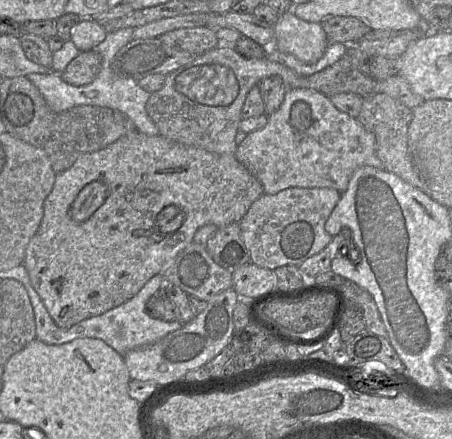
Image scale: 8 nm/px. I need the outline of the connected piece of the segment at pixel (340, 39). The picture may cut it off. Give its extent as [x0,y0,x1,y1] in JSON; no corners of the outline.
[321,16,372,44]

